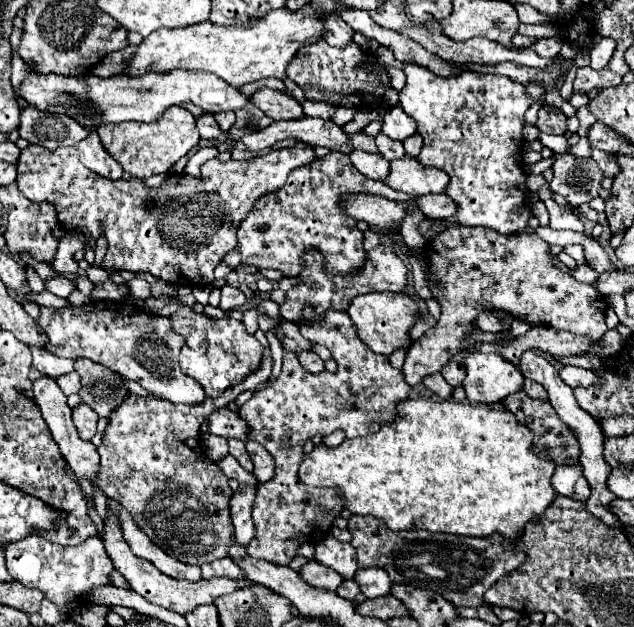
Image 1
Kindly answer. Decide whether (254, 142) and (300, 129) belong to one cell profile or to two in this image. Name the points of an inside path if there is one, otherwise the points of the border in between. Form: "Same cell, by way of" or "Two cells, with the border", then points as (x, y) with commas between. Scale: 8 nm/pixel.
Same cell, by way of (288, 132)

